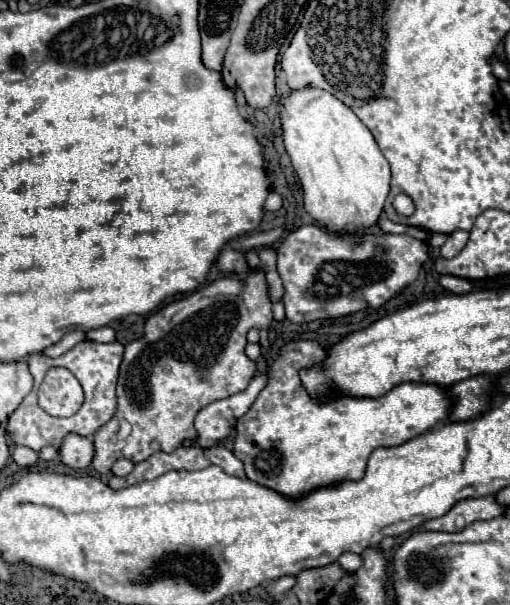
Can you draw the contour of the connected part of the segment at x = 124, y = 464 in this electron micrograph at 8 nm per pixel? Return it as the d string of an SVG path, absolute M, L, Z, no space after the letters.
M119 459L119 461L113 465L111 473L113 473L113 475L119 475L119 477L125 477L125 475L131 473L133 467L135 467L133 461L129 461L129 459Z

